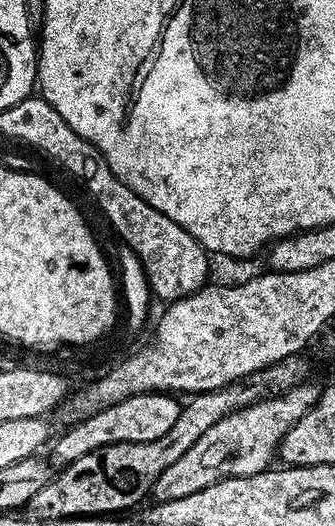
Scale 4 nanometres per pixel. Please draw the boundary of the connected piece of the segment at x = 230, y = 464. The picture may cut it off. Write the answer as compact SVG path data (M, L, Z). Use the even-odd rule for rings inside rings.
M304 381L299 386L289 389L284 395L262 399L245 409L221 417L221 421L217 421L217 425L213 425L209 429L205 429L205 433L201 433L201 441L197 441L197 445L193 445L193 449L188 449L178 461L173 461L173 465L169 465L169 469L165 469L165 473L161 473L161 477L155 483L154 498L164 501L189 497L189 493L197 493L199 489L205 489L222 479L252 475L268 470L276 462L279 443L285 437L285 433L289 433L289 429L293 429L293 425L297 425L297 421L301 421L301 417L305 417L309 408L319 400L319 392L318 386L314 387L311 381Z

